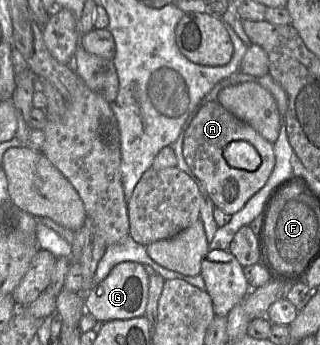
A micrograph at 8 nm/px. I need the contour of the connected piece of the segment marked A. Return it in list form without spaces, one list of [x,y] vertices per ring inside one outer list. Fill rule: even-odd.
[[[218,101],[203,105],[191,120],[183,140],[183,156],[191,171],[205,186],[214,206],[229,215],[239,211],[266,184],[276,163],[273,143],[234,116]],[[237,140],[246,141],[256,148],[261,157],[257,170],[247,171],[228,164],[224,150],[229,143]]]

